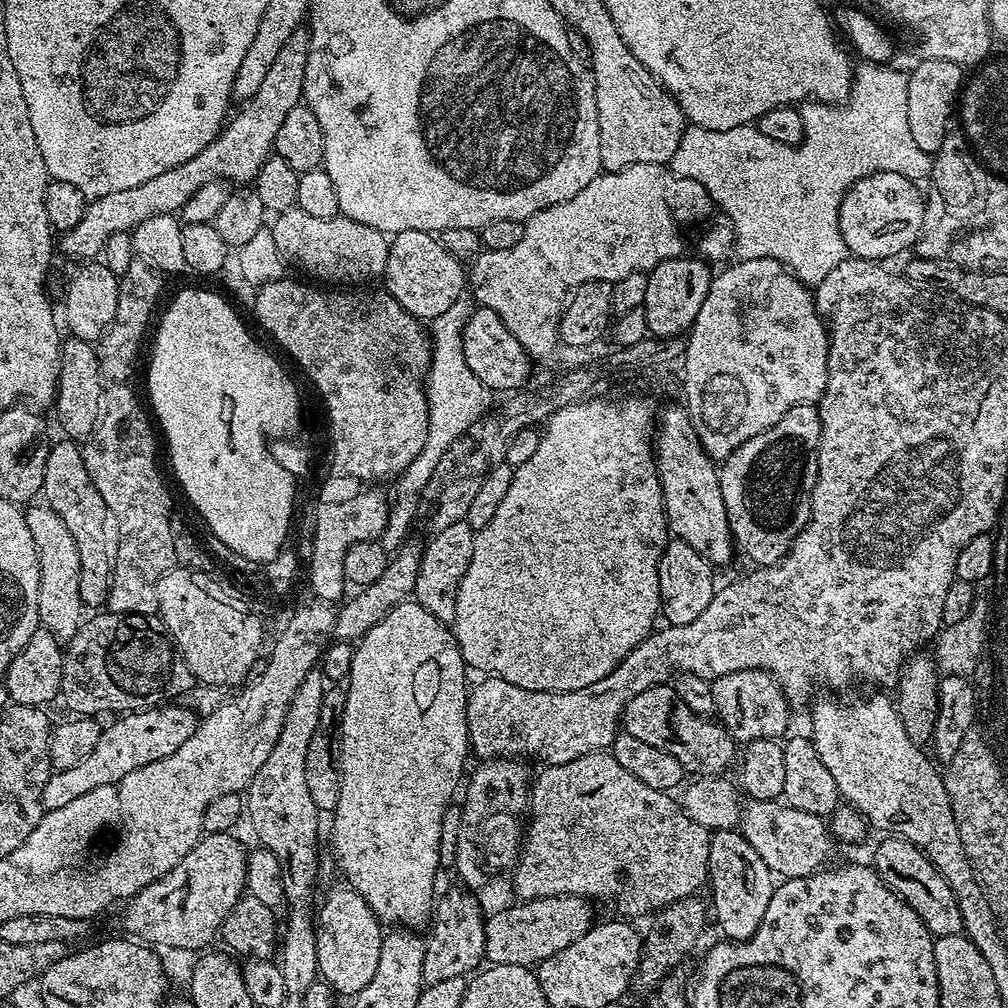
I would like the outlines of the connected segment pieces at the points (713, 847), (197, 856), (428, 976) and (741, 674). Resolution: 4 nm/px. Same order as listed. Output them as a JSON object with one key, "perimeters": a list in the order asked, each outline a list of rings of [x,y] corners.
{"perimeters":[[[[716,830],[710,842],[707,887],[712,888],[710,912],[714,924],[720,927],[721,937],[732,942],[748,940],[762,926],[762,917],[774,891],[774,873],[758,855],[758,850],[746,842],[736,830]]],[[[227,832],[203,835],[190,850],[190,854],[178,862],[178,866],[174,866],[172,871],[168,871],[150,886],[144,887],[138,895],[132,896],[123,907],[122,926],[127,931],[125,933],[152,946],[170,945],[186,948],[189,952],[196,952],[198,948],[207,949],[211,945],[209,943],[215,941],[226,915],[230,914],[247,887],[245,874],[248,852],[234,837],[233,833]]],[[[440,870],[436,874],[434,911],[430,916],[432,933],[424,941],[426,958],[422,962],[425,985],[442,982],[445,978],[467,977],[481,967],[484,960],[485,913],[480,913],[480,904],[473,893],[455,875]]],[[[761,668],[734,670],[711,681],[714,694],[715,715],[733,740],[741,745],[751,740],[775,740],[789,731],[788,707],[790,701],[780,688],[779,682]]]]}

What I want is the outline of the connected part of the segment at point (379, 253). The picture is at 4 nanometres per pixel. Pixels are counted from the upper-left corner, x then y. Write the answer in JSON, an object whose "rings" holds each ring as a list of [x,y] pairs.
{"rings":[[[295,207],[279,213],[270,229],[275,248],[281,257],[297,260],[304,268],[320,268],[329,260],[336,272],[348,280],[372,280],[381,275],[388,261],[389,237],[377,228],[349,220],[341,214],[334,218],[313,218],[306,210]]]}

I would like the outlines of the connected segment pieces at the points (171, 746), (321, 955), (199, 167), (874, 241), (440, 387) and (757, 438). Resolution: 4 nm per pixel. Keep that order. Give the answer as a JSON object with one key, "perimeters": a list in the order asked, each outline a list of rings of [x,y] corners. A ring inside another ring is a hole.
{"perimeters":[[[[168,702],[163,706],[145,708],[139,712],[121,715],[112,725],[105,727],[98,738],[98,744],[90,756],[80,765],[64,771],[53,771],[46,786],[42,790],[42,802],[45,809],[66,806],[66,802],[74,802],[82,794],[94,790],[103,784],[117,784],[130,770],[138,770],[150,762],[158,762],[158,758],[166,758],[166,754],[174,754],[186,738],[194,734],[198,723],[188,708],[179,708],[179,703]]],[[[343,887],[325,898],[314,920],[318,966],[320,976],[333,993],[355,998],[362,986],[374,978],[374,970],[378,970],[378,954],[381,954],[385,933],[367,902],[351,887]]],[[[307,27],[294,30],[294,34],[282,46],[278,58],[274,58],[274,66],[266,74],[262,86],[258,86],[258,94],[243,105],[244,108],[236,117],[229,119],[217,131],[216,137],[209,140],[208,145],[194,154],[186,162],[169,166],[154,178],[142,182],[138,186],[130,186],[126,190],[114,190],[105,196],[97,196],[85,207],[82,222],[63,233],[64,248],[80,262],[88,262],[99,257],[104,251],[106,242],[114,238],[116,232],[131,233],[134,228],[155,215],[173,215],[188,199],[200,194],[204,187],[217,182],[229,180],[232,186],[248,186],[255,181],[262,166],[273,155],[276,147],[276,135],[286,122],[286,114],[301,103],[304,95],[304,79],[308,66],[308,50],[310,32]]],[[[871,172],[868,176],[861,176],[860,179],[848,185],[847,192],[840,199],[840,237],[844,240],[845,249],[857,260],[875,260],[877,262],[888,262],[891,256],[904,252],[913,247],[916,239],[920,237],[920,231],[924,225],[925,197],[922,195],[915,183],[902,174],[893,172]]],[[[452,318],[445,319],[435,325],[436,336],[431,341],[432,367],[426,377],[426,391],[430,409],[428,418],[430,427],[426,434],[424,451],[419,452],[410,462],[405,472],[401,472],[395,481],[396,492],[400,500],[408,504],[412,499],[419,497],[424,491],[424,485],[430,482],[432,468],[436,467],[439,459],[446,454],[449,444],[454,442],[456,436],[462,434],[465,428],[471,426],[474,420],[489,411],[488,396],[489,389],[483,387],[474,378],[474,370],[466,366],[466,358],[462,354],[462,327],[455,324]],[[445,323],[445,324],[444,324]],[[437,327],[437,328],[436,328]]],[[[799,404],[774,426],[754,434],[742,446],[738,446],[719,465],[722,502],[726,506],[726,518],[732,531],[735,547],[740,548],[756,566],[775,564],[792,547],[792,540],[800,533],[812,513],[812,491],[816,485],[816,445],[820,430],[820,413],[811,404]]]]}

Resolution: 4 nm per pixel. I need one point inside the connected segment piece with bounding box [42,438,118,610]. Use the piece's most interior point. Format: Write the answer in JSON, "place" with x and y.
{"place":[81,507]}

